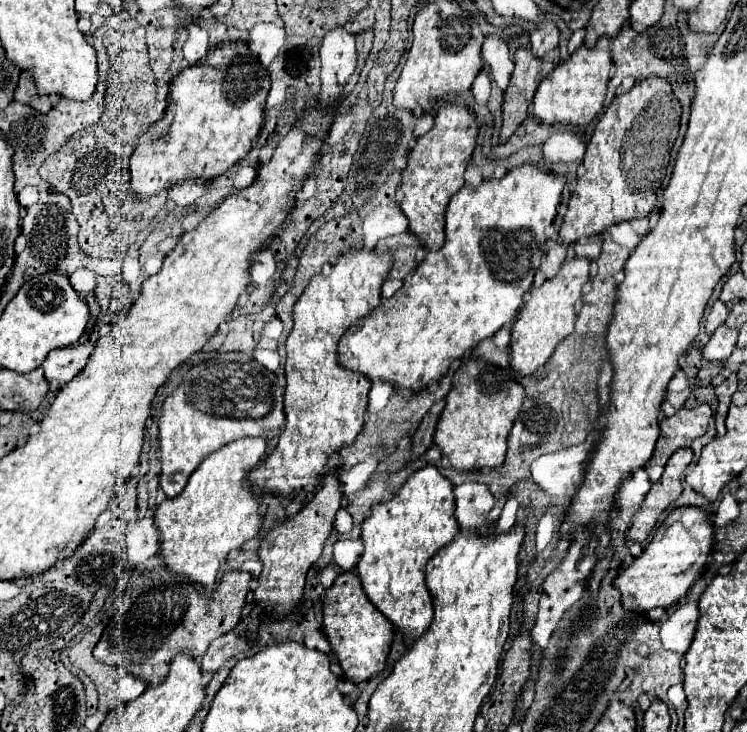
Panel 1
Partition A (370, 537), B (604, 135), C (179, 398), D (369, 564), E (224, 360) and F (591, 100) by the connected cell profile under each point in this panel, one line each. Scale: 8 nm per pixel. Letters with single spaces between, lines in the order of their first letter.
A D
B
C E
F

